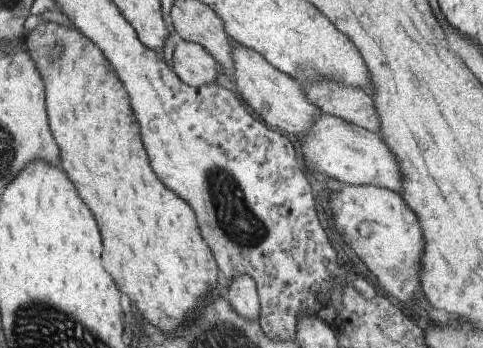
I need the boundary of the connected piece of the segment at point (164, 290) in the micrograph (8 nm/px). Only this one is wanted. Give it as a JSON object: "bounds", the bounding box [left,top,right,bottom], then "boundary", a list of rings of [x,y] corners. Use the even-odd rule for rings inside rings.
{"bounds":[22,22,222,332],"boundary":[[[47,22],[39,24],[28,32],[22,40],[29,51],[29,55],[36,63],[37,69],[41,71],[41,77],[45,79],[46,106],[49,108],[50,130],[53,131],[53,137],[57,139],[60,147],[60,167],[66,170],[66,174],[70,174],[70,178],[74,178],[74,184],[78,186],[78,192],[82,194],[82,198],[86,198],[86,204],[90,206],[90,210],[94,210],[94,214],[98,214],[98,226],[102,226],[102,238],[106,238],[106,270],[110,270],[110,274],[114,274],[114,282],[118,282],[118,286],[122,286],[122,292],[126,292],[130,296],[132,304],[146,316],[148,322],[152,322],[154,326],[158,326],[158,328],[162,328],[166,332],[176,330],[180,322],[186,322],[186,316],[192,314],[194,308],[200,304],[200,300],[216,288],[218,278],[222,278],[222,269],[218,266],[218,259],[209,247],[209,243],[205,241],[205,237],[201,234],[197,215],[193,211],[193,207],[175,192],[168,190],[160,182],[160,178],[154,174],[154,170],[150,166],[148,152],[144,148],[142,129],[141,127],[138,128],[138,118],[134,114],[133,99],[130,98],[126,85],[117,77],[117,73],[112,72],[111,63],[101,47],[96,46],[78,29]],[[56,44],[60,44],[60,48],[62,48],[62,50],[58,50],[58,54],[54,52]]]}

